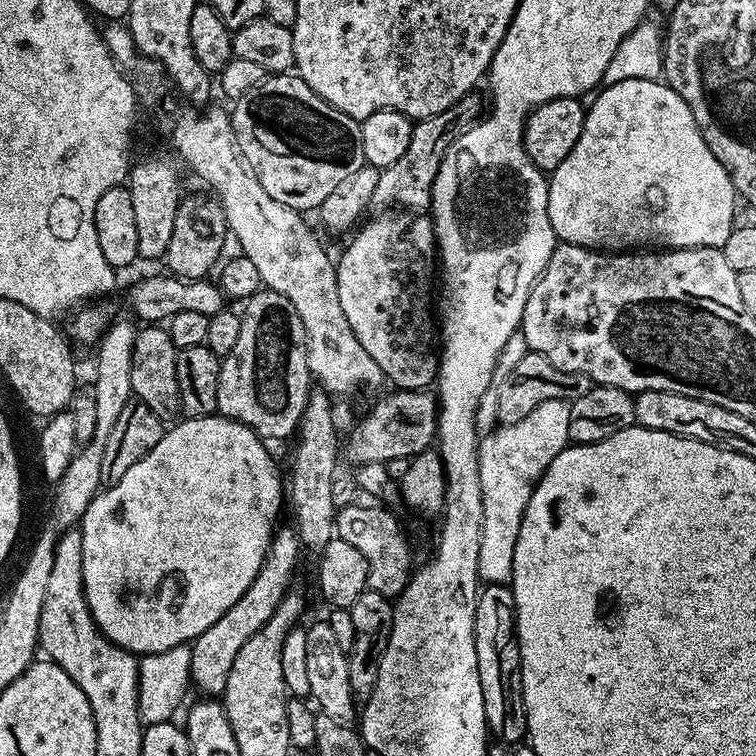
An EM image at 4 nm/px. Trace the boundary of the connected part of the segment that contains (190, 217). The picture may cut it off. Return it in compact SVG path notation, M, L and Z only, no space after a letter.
M185 195L180 201L178 210L174 214L174 231L170 237L170 246L162 258L163 263L168 263L167 271L171 275L179 276L182 280L202 280L209 275L212 267L215 269L221 263L220 251L224 248L224 239L229 239L228 223L224 217L224 210L215 195L188 196Z

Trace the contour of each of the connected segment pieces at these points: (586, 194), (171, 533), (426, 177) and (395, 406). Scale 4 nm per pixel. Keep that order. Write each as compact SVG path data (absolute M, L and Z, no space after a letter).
M630 78L628 81L617 82L609 88L601 87L598 100L586 108L582 134L578 134L578 142L574 142L574 150L570 150L570 154L566 154L562 166L558 166L550 173L548 181L548 213L550 214L550 226L554 226L557 241L613 254L625 250L723 249L726 238L730 238L733 227L737 223L736 204L738 205L738 197L730 174L726 174L722 162L718 162L718 158L714 158L710 146L706 146L706 142L694 122L694 114L690 114L690 106L686 106L686 102L679 94L659 79Z
M213 414L211 416L184 418L181 424L176 424L173 428L171 425L165 431L164 437L158 442L158 446L154 446L154 450L150 450L150 454L146 454L146 458L142 458L142 462L134 462L134 466L130 466L130 470L126 470L126 475L122 478L122 482L105 487L96 493L86 510L83 520L78 525L78 530L82 534L82 582L84 583L86 602L94 622L100 627L100 632L106 639L114 642L120 648L126 649L128 652L135 652L137 657L158 654L162 650L170 650L170 646L178 646L179 644L187 644L197 640L206 629L214 626L214 622L218 622L218 618L222 618L222 614L226 614L226 610L230 610L230 606L234 606L234 602L238 602L238 598L242 598L242 594L246 594L246 590L250 590L250 582L254 582L254 578L258 578L258 570L262 566L262 562L268 557L268 547L272 541L272 533L278 524L276 515L280 512L280 499L282 502L286 496L285 485L282 483L282 478L280 482L280 472L276 469L276 460L268 453L268 448L269 445L260 439L260 435L257 432L250 430L245 424L240 424L236 420L228 420L225 416Z
M469 94L454 106L450 106L450 110L442 110L442 114L415 121L410 134L410 146L406 146L406 154L402 154L398 162L381 171L378 186L374 190L373 205L380 210L388 210L393 206L404 210L431 209L434 178L438 178L438 170L442 166L442 158L446 158L446 150L450 150L458 135L458 129L466 129L475 124L481 115L479 98L476 94Z
M405 388L389 391L385 400L380 400L360 420L360 425L346 436L342 456L352 466L378 462L388 464L392 460L407 462L419 452L427 452L433 447L438 436L440 409L435 395L431 391Z

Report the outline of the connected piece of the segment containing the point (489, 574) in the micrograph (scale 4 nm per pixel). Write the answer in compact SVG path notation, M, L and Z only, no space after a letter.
M550 398L550 402L542 402L534 410L530 410L530 414L526 414L526 418L522 418L518 422L510 422L509 424L500 424L492 429L491 432L480 436L480 457L478 458L478 478L482 482L482 542L478 546L478 574L481 581L485 585L489 584L506 584L512 583L512 571L514 570L514 546L518 546L518 530L522 530L522 518L526 514L526 506L530 502L530 498L534 494L536 484L543 478L544 472L550 466L550 462L554 462L554 458L558 458L558 454L562 454L564 448L569 447L570 441L570 403L566 400L558 398Z

